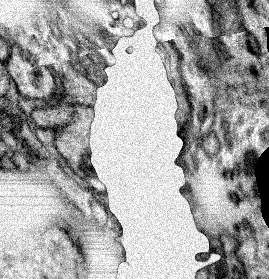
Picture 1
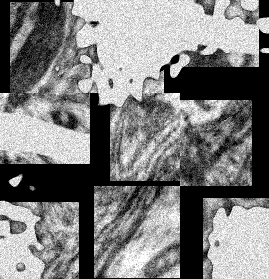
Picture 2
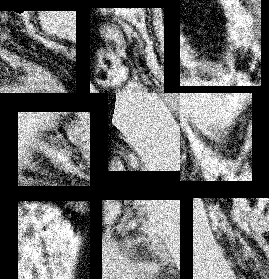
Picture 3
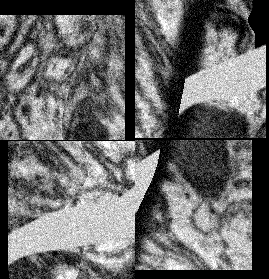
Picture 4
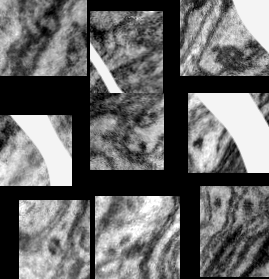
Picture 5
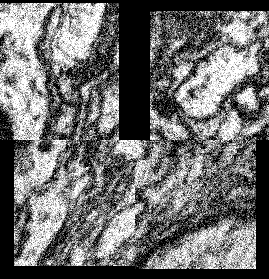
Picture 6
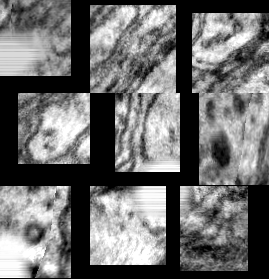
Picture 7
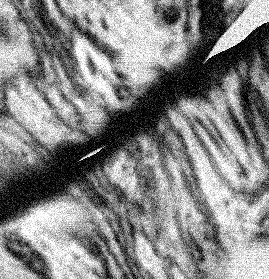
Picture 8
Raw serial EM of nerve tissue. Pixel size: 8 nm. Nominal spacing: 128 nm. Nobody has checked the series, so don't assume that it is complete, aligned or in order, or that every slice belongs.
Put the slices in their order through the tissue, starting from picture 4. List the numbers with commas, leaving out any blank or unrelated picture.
4, 6, 7, 1, 5, 3, 8, 2

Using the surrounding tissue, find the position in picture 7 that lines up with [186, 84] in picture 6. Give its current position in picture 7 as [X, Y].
[36, 132]

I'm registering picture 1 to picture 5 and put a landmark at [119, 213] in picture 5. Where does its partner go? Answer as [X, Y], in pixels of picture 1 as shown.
[239, 7]

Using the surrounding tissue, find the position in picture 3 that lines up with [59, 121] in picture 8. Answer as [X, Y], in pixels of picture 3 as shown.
[79, 123]

